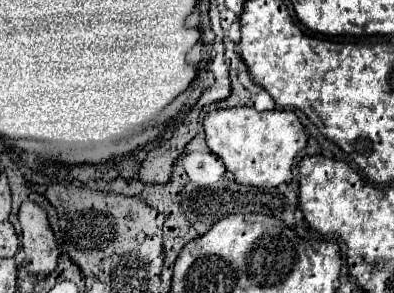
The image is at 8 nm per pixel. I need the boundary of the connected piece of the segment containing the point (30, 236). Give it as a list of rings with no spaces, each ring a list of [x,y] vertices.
[[[26,200],[20,206],[18,220],[22,226],[22,268],[28,274],[50,274],[56,268],[58,252],[52,228],[46,218],[46,210]]]

